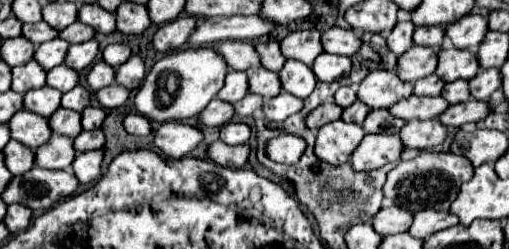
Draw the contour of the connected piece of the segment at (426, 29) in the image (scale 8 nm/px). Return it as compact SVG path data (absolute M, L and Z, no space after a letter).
M421 26L421 28L415 28L413 44L429 46L429 48L439 50L441 44L443 44L443 36L445 36L443 26Z

